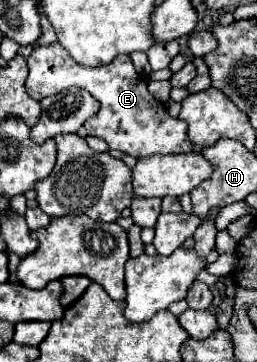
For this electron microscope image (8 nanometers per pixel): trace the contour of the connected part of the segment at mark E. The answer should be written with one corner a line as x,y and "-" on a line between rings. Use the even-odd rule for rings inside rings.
52,43
48,47
36,47
28,57
28,67
30,73
26,79
26,91
36,101
56,95
70,85
82,87
96,95
100,101
100,111
87,119
84,127
88,135
104,139
110,149
124,151
132,157
192,153
194,145
188,139
188,125
178,117
170,117
166,107
152,97
148,91
148,81
136,73
130,55
118,55
110,65
90,69
72,61
60,43

